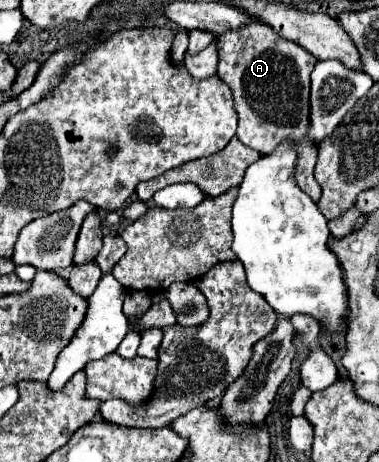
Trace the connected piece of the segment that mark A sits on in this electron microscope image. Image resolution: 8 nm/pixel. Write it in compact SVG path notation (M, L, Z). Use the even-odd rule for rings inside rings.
M251 23L221 33L217 37L217 55L217 75L231 87L235 109L239 113L237 139L261 155L269 155L279 143L291 141L297 151L295 183L317 203L321 197L321 187L313 179L315 143L307 135L311 123L309 75L317 59L303 47L275 35L263 23Z

